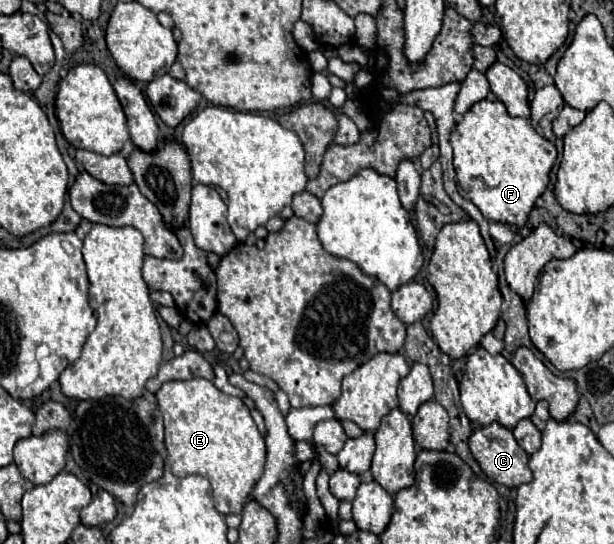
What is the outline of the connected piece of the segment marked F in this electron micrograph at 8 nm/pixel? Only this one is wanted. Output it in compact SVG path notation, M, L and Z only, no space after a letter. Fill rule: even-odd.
M500 100L476 102L456 124L450 144L454 148L460 196L470 200L486 220L524 226L536 198L548 186L550 170L556 162L556 146L540 136L530 120L512 118Z

